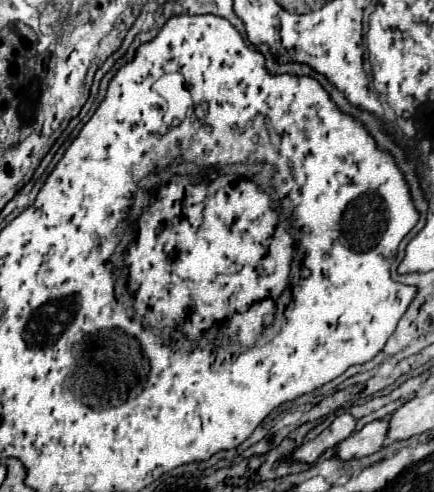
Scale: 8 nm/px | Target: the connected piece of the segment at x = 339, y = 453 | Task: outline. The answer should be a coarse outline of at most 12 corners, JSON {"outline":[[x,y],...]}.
{"outline":[[375,420],[335,446],[339,460],[369,456],[385,444],[387,420]]}

